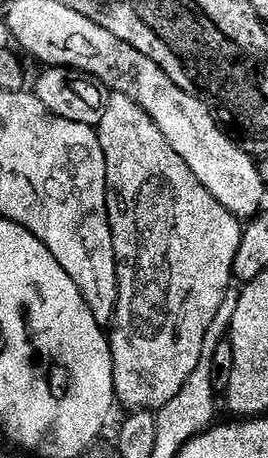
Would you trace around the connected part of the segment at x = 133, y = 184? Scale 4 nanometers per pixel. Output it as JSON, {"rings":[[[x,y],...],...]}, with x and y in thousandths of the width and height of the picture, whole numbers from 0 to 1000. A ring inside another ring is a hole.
{"rings":[[[448,205],[410,207],[399,249],[384,249],[384,266],[354,273],[369,319],[384,319],[392,330],[392,352],[399,354],[399,459],[407,461],[407,491],[422,513],[422,535],[429,537],[429,563],[437,566],[437,614],[444,616],[444,651],[437,653],[437,681],[422,688],[414,710],[418,723],[407,734],[407,753],[422,775],[422,852],[440,876],[470,882],[481,895],[582,895],[623,886],[668,852],[698,836],[698,825],[743,799],[743,782],[757,773],[757,738],[772,738],[772,721],[787,712],[802,686],[840,657],[840,644],[858,638],[873,618],[869,583],[877,581],[877,555],[892,555],[892,528],[907,489],[888,474],[866,472],[840,452],[713,380],[713,362],[638,328],[638,310],[608,301],[593,275],[578,275],[571,264],[522,231],[481,210]]]}

